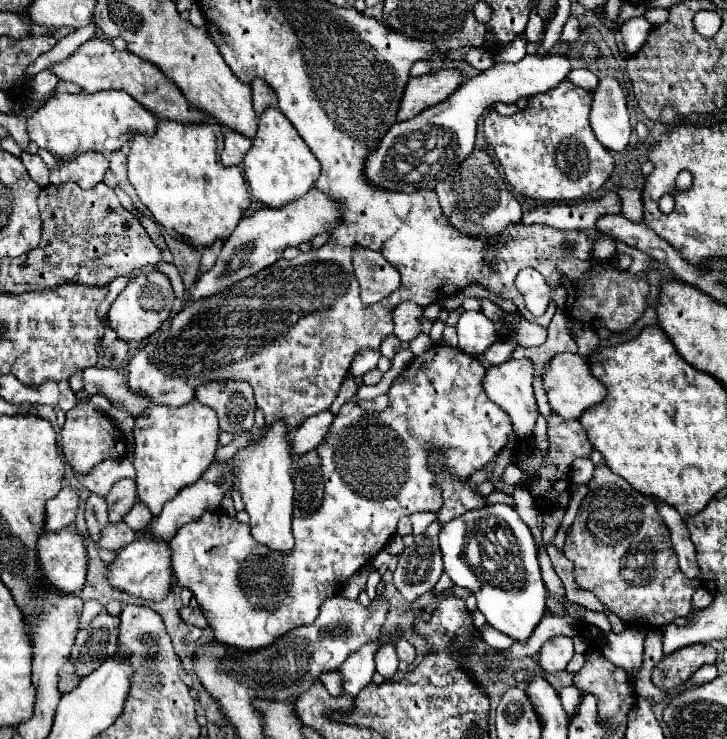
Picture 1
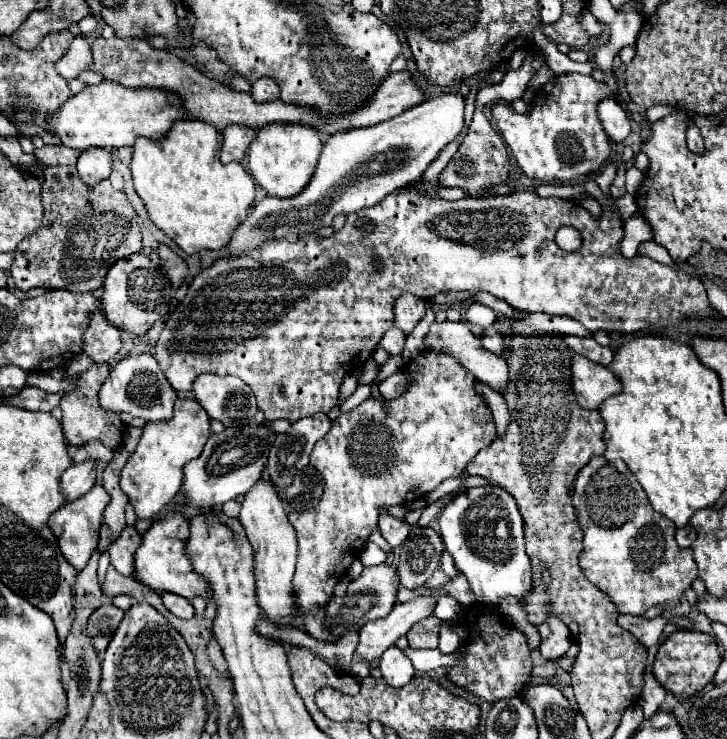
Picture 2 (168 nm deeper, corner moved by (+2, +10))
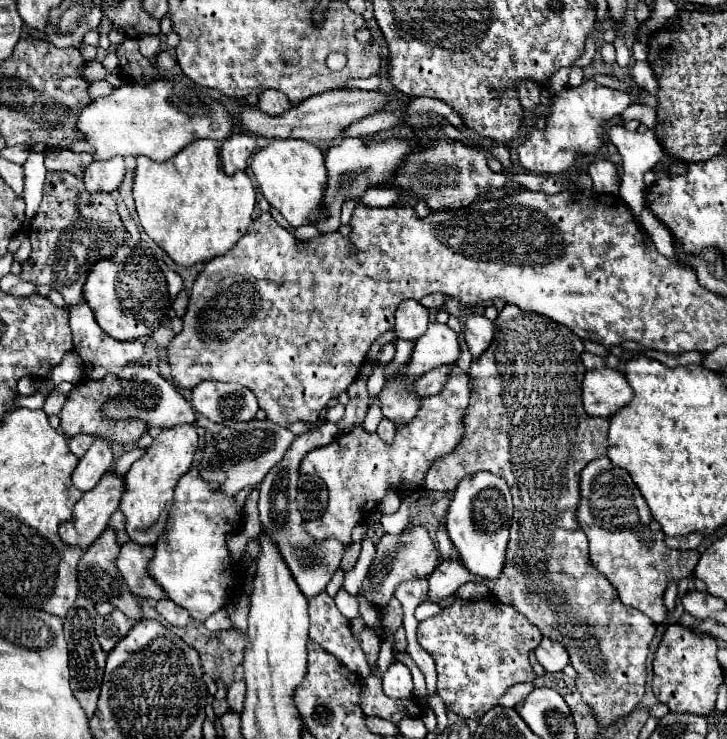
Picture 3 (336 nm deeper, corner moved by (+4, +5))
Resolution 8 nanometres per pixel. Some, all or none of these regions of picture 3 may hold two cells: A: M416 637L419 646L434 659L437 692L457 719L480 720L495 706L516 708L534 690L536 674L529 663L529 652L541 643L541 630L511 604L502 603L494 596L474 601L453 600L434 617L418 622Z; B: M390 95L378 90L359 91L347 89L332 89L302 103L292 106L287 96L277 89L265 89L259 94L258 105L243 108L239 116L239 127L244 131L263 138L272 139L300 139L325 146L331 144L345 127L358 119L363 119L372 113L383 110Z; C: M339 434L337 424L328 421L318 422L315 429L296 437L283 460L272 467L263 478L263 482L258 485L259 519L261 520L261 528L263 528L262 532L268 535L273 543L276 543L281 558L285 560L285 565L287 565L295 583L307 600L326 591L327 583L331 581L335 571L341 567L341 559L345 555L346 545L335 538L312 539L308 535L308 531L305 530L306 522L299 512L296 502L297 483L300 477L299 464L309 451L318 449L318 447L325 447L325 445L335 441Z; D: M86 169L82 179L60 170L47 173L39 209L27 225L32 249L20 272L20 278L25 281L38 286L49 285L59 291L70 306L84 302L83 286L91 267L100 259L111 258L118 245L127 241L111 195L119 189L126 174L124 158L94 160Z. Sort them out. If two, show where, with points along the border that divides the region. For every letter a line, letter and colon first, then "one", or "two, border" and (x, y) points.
A: two, border (532, 684), (530, 682), (522, 682), (511, 686), (498, 699), (498, 705)
B: two, border (292, 106), (277, 116), (271, 116), (256, 107)
C: one
D: two, border (82, 179), (84, 187), (89, 192), (108, 192), (110, 194)

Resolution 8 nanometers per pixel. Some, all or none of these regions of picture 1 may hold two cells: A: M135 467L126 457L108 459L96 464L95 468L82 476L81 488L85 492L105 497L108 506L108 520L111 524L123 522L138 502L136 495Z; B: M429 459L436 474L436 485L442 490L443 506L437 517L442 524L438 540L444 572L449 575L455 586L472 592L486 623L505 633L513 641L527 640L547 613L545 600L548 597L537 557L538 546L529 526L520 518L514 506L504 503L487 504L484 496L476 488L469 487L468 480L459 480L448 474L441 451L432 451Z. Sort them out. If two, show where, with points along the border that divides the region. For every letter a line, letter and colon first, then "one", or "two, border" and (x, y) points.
A: two, border (132, 478), (129, 476), (122, 477), (108, 490), (105, 496)
B: two, border (486, 505), (475, 509), (468, 509), (442, 525)

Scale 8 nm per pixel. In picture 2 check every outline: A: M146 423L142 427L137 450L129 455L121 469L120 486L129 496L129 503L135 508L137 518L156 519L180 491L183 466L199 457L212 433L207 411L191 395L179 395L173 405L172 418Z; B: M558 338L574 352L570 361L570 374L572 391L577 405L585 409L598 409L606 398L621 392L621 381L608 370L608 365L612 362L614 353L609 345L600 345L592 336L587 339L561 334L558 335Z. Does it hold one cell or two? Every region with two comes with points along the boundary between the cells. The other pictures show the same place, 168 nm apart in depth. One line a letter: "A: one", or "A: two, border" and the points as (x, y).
A: one
B: two, border (574, 353), (584, 355), (607, 367)

